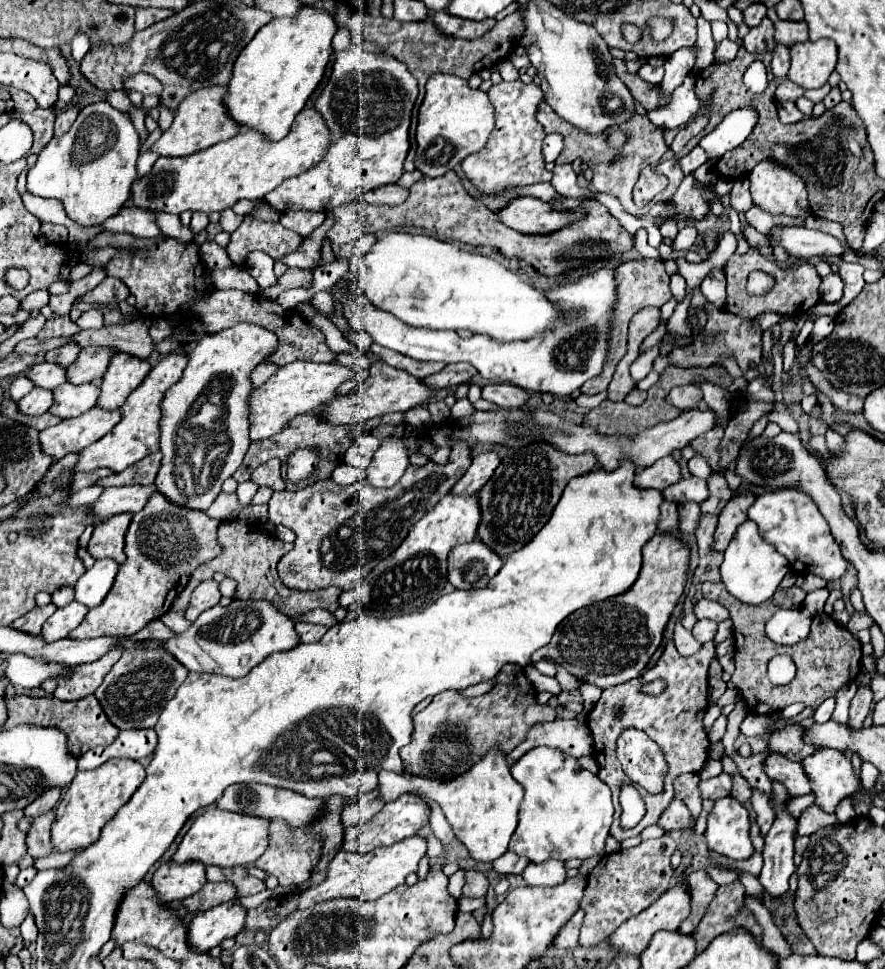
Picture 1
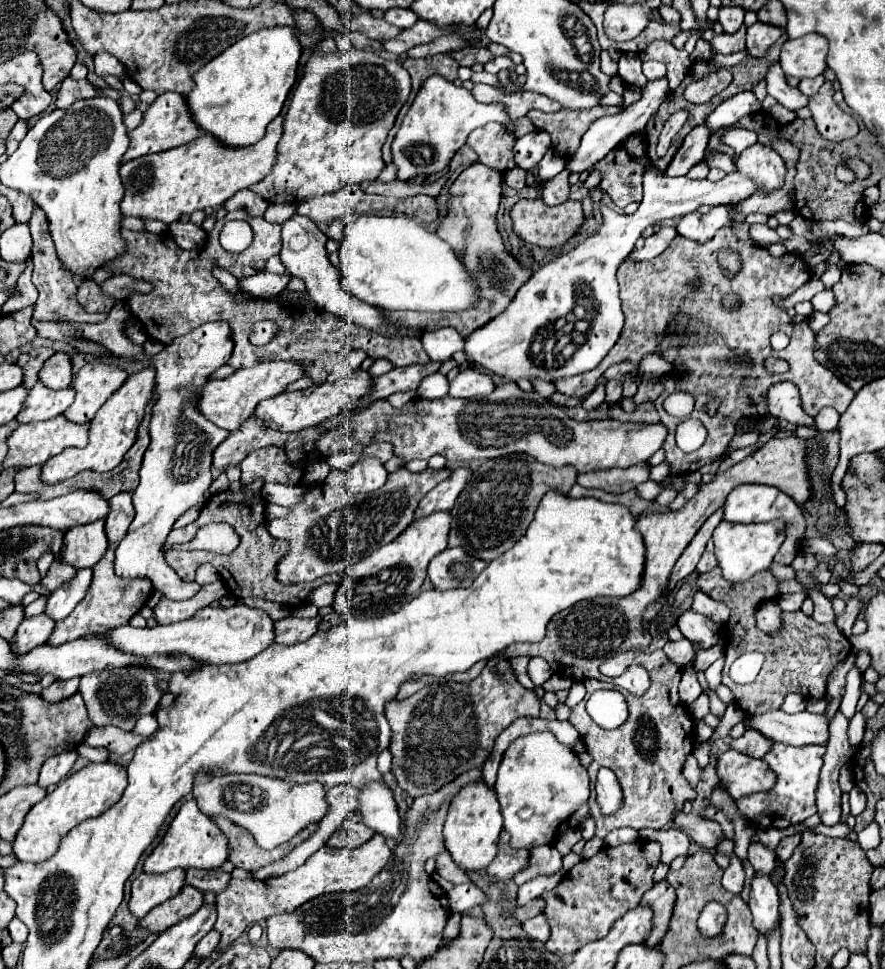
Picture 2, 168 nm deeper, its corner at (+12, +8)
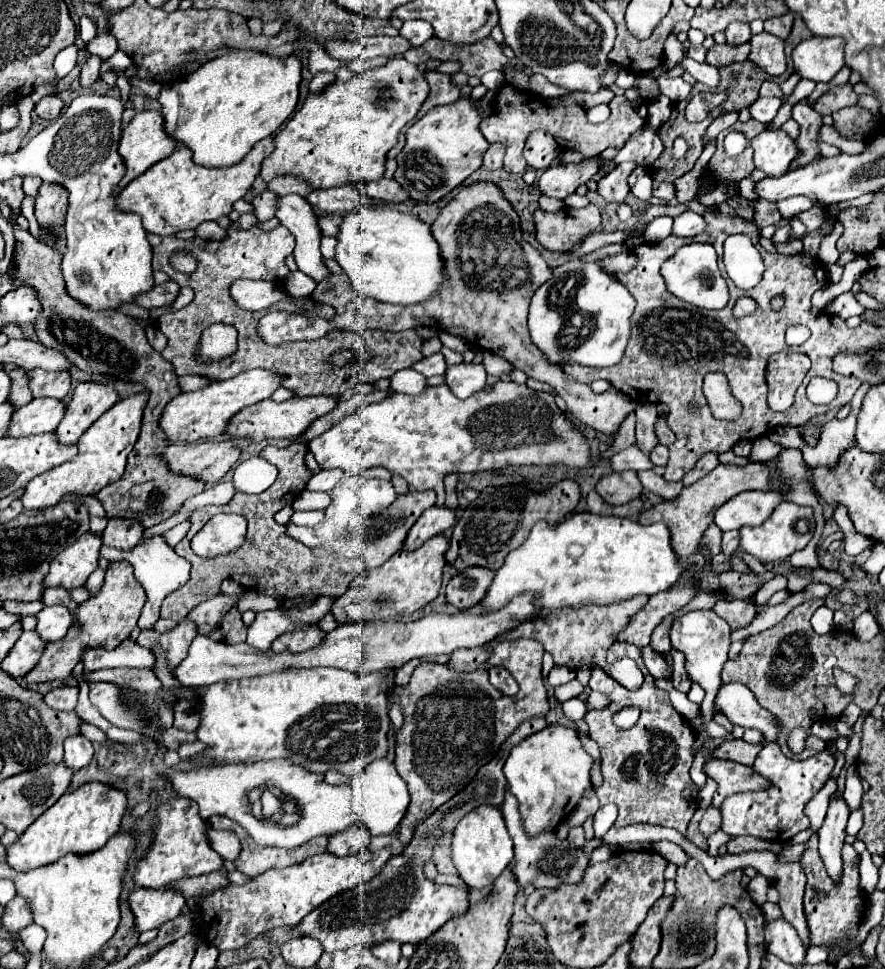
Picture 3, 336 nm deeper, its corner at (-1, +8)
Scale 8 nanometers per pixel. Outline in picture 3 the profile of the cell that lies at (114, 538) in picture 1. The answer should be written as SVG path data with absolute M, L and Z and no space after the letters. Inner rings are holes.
M87 533L67 549L63 549L57 559L51 563L47 573L47 589L49 587L63 587L63 589L77 589L85 585L87 577L99 567L99 547L101 537Z

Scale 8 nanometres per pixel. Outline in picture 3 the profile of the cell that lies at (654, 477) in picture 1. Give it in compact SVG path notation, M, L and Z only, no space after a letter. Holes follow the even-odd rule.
M623 471L623 473L611 473L601 477L597 483L597 493L601 499L609 505L625 505L631 499L639 497L641 483L635 475L635 471Z

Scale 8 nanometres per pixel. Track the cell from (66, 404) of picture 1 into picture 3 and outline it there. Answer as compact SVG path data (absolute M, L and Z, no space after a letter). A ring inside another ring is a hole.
M41 397L33 399L25 407L17 409L11 417L11 425L7 427L5 437L27 437L27 435L41 435L51 433L57 429L61 417L65 413L65 403Z

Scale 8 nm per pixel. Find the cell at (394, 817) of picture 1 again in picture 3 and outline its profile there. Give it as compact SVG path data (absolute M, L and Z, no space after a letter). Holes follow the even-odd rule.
M357 823L341 833L331 835L329 843L327 843L327 853L331 851L333 855L339 855L339 857L355 855L361 849L365 849L369 845L369 841L371 841L371 835L369 835L367 827L363 823Z

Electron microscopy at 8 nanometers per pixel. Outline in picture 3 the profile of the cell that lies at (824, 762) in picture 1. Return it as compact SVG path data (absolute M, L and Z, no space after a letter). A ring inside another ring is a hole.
M773 741L765 743L761 753L757 755L755 763L751 765L751 769L757 775L765 777L771 783L771 787L727 797L719 807L721 817L723 817L721 829L733 837L753 835L753 837L767 839L767 841L787 843L799 831L809 829L809 819L805 817L803 809L805 809L807 801L827 783L833 765L835 765L835 759L827 751L819 753L807 761L793 761L781 753L777 743L773 743Z

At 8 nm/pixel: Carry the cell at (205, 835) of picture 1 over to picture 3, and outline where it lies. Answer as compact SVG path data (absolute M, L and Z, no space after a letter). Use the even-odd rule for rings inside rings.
M175 797L159 803L155 809L155 827L153 827L151 847L145 853L145 857L139 861L133 873L135 887L161 889L183 877L197 877L197 875L205 875L221 869L223 859L219 853L215 853L209 847L205 831L207 831L207 821L199 817L197 805L191 799Z

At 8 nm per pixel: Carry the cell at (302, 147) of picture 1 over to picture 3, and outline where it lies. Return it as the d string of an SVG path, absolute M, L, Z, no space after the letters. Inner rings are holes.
M273 137L261 139L237 165L231 167L199 167L191 159L191 151L175 147L175 151L163 161L155 163L147 173L133 179L117 197L117 209L137 213L143 219L143 227L155 235L175 235L185 229L195 229L205 221L215 221L221 215L229 215L233 203L251 189L255 177L261 171L263 159L273 151Z

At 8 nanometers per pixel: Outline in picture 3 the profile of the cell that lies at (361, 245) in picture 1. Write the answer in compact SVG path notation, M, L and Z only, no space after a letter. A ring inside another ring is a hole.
M327 215L327 217L317 217L317 225L323 235L335 235L339 231L339 225L343 221L343 215Z

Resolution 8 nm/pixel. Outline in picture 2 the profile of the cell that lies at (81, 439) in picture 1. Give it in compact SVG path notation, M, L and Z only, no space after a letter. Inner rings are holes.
M58 415L48 421L34 421L20 425L10 437L8 437L8 455L4 459L4 467L30 467L30 465L44 465L48 459L64 451L66 447L86 447L88 441L88 429L90 423L74 425L74 421L66 421L64 415Z

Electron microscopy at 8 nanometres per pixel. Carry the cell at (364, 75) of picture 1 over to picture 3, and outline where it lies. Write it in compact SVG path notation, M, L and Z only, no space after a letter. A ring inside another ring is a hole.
M393 57L385 67L353 75L347 83L335 81L323 93L309 95L303 107L275 133L275 149L263 161L261 175L269 183L277 175L299 175L315 189L339 187L345 183L367 183L383 177L385 155L397 143L397 135L405 123L409 123L421 109L429 95L429 85L421 69L403 57Z

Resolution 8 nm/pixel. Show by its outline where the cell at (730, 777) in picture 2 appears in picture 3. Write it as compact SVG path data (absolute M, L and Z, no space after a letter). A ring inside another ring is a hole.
M707 759L703 765L703 773L717 783L717 791L713 795L713 807L719 807L723 799L729 795L769 787L769 783L757 773L753 773L751 767L745 767L733 761Z

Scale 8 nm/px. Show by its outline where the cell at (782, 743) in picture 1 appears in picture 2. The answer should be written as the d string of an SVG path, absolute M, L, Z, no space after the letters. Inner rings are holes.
M746 729L746 733L738 739L732 739L732 749L746 753L750 757L764 757L772 749L772 741L768 737L762 737L756 729Z

